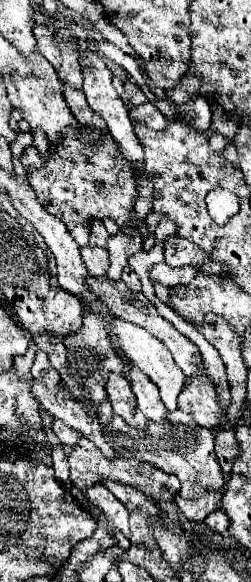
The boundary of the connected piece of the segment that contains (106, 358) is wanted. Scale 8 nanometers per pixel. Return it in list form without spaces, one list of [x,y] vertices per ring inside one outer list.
[[[96,312],[84,314],[84,324],[76,334],[68,334],[68,336],[42,334],[42,336],[36,336],[34,342],[40,350],[48,354],[50,364],[60,372],[70,396],[74,396],[76,400],[88,400],[92,406],[98,406],[100,402],[104,402],[106,398],[104,384],[110,372],[128,374],[128,364],[122,360],[120,352],[112,346],[112,340],[108,338],[106,320]]]

